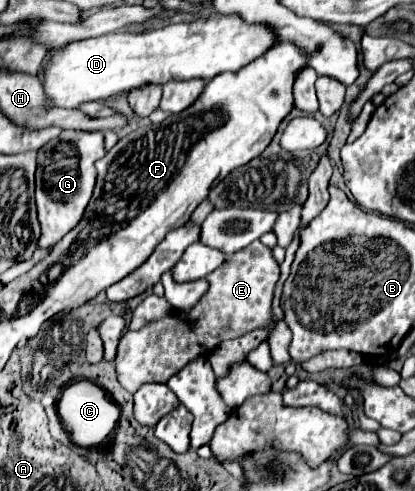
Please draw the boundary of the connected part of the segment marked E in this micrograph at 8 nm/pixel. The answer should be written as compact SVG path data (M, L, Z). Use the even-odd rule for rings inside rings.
M260 240L232 254L224 266L214 270L208 280L208 290L202 300L188 311L173 309L162 320L152 320L140 330L126 330L116 354L118 382L124 390L136 392L146 382L166 384L186 364L198 356L208 356L222 340L238 338L254 328L266 326L272 318L272 294L280 276L280 266Z

